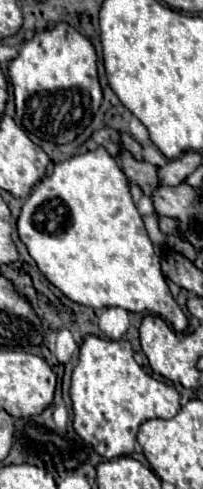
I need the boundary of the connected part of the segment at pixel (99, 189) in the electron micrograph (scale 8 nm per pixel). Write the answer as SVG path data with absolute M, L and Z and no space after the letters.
M105 148L89 150L57 164L53 174L43 178L25 200L17 228L21 242L27 246L39 270L69 300L89 308L119 306L127 312L157 314L165 318L177 332L183 332L187 328L187 316L169 292L167 280L161 272L161 256L149 240L143 218L129 194L127 176Z

